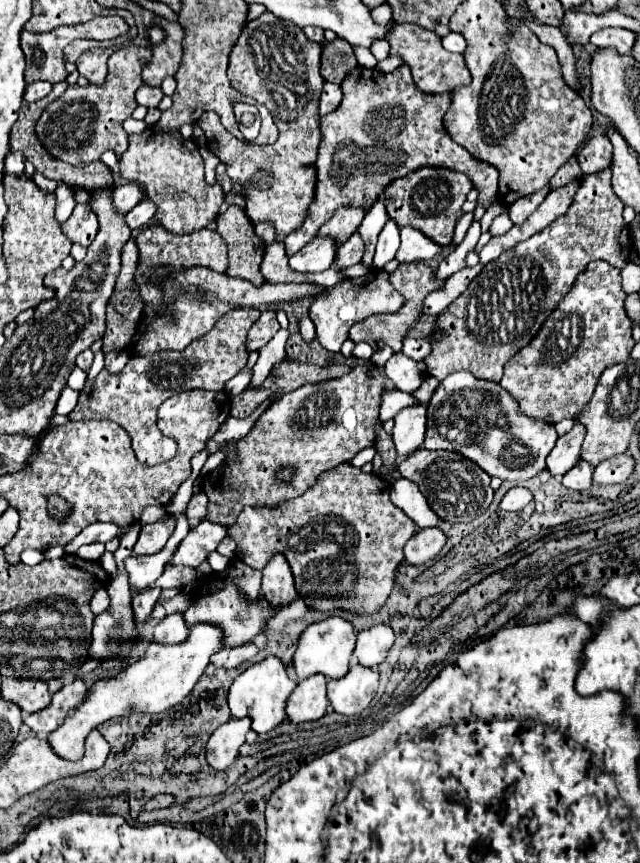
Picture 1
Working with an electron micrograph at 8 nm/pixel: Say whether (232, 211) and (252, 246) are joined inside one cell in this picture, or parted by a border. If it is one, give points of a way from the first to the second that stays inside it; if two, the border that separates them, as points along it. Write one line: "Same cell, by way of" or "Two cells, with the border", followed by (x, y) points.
Same cell, by way of (234, 234)

